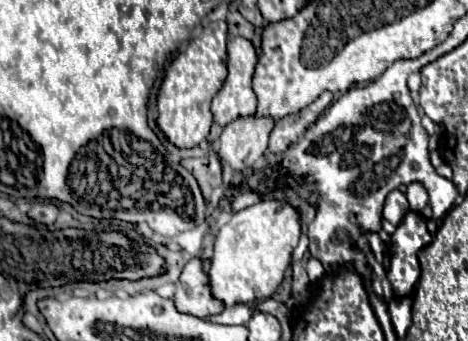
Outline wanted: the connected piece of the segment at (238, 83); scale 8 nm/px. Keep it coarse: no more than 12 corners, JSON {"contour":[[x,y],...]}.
{"contour":[[249,39],[227,41],[229,77],[213,97],[215,123],[253,115],[257,53]]}

